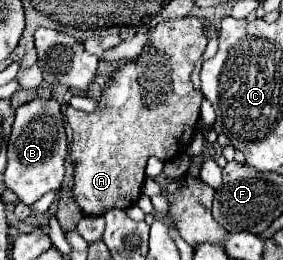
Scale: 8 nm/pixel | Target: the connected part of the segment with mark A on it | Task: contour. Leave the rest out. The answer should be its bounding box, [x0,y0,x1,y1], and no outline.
[65,17,207,215]

